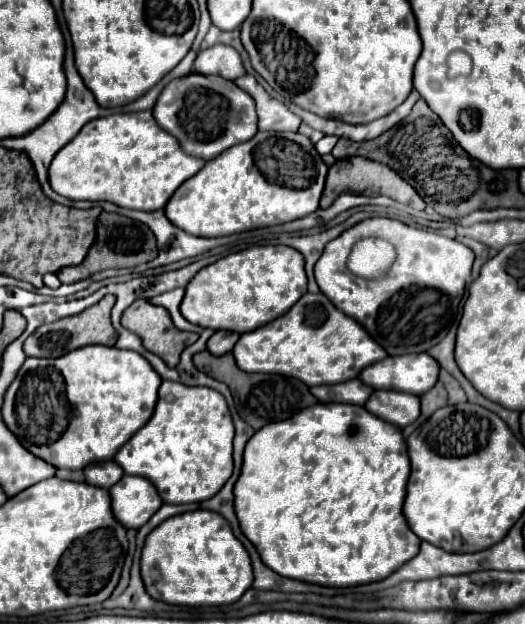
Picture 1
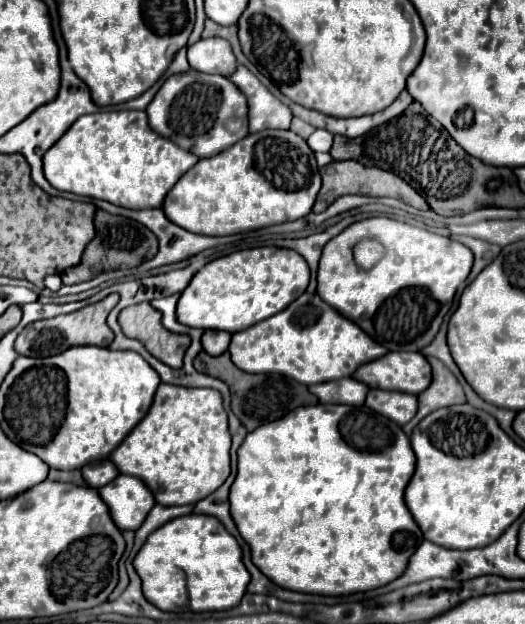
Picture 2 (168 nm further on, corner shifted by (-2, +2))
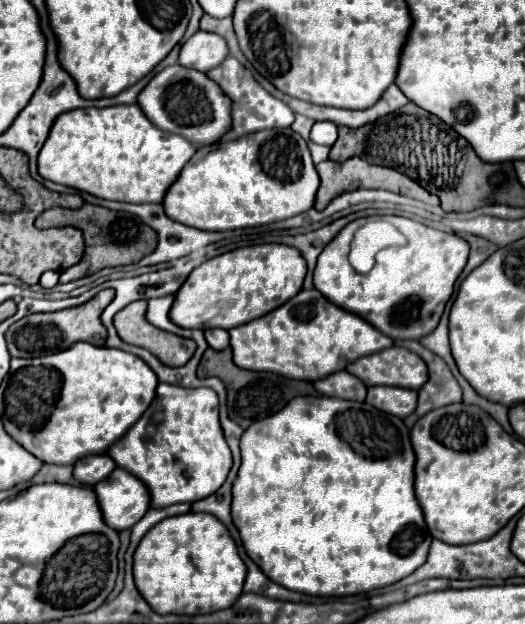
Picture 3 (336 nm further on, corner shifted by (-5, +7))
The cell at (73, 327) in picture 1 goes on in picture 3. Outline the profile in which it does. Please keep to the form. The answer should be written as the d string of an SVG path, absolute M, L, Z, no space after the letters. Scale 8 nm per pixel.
M104 289L80 307L62 309L62 311L56 311L56 313L34 313L34 315L22 317L6 333L6 343L8 343L10 355L12 357L48 355L48 353L64 351L78 341L88 341L92 345L104 345L106 343L106 327L102 325L100 315L112 303L112 299L114 299L114 291Z

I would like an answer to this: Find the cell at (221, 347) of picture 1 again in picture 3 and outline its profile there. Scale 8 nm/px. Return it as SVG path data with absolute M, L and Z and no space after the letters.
M206 329L204 331L204 337L208 341L208 345L216 351L220 349L226 349L230 345L230 335L226 329Z

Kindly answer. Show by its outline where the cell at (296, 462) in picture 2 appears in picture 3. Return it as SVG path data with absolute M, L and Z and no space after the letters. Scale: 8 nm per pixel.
M296 397L284 411L278 411L276 415L252 423L240 441L242 449L242 465L238 471L238 477L234 481L232 489L232 519L234 525L240 531L244 549L248 557L264 571L266 577L270 577L274 583L308 593L308 595L356 595L356 593L366 593L372 589L380 589L386 585L392 585L400 581L402 577L410 575L416 571L426 555L428 547L432 543L432 537L428 533L422 509L414 497L414 449L410 443L408 427L404 425L402 419L382 413L376 407L370 407L368 403L358 403L358 401L344 401L344 399L332 399L332 397Z

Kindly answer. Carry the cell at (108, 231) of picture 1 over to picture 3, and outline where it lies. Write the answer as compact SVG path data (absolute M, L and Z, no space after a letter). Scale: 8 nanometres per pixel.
M84 203L84 207L80 207L76 211L62 209L62 207L48 209L36 219L38 229L64 227L64 225L74 225L74 227L82 229L84 239L86 239L86 253L84 253L84 259L80 263L76 263L76 265L72 265L60 273L60 283L76 281L84 275L98 273L104 267L138 263L142 257L150 255L158 243L156 231L150 229L146 223L142 223L142 219L138 219L136 215L130 215L124 211L110 211L106 207L98 207L98 205L90 205L90 203Z

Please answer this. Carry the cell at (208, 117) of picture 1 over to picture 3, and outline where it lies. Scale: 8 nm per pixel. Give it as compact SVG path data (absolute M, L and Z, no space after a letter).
M170 65L154 75L138 95L138 105L158 129L176 133L196 147L212 147L232 129L232 99L206 73L182 65Z

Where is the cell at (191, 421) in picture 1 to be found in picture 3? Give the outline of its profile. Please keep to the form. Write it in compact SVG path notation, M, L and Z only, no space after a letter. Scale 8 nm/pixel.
M160 383L150 407L134 427L108 449L108 455L118 467L144 481L152 495L152 507L194 503L215 493L232 467L232 453L218 419L218 393L210 387L186 389Z

